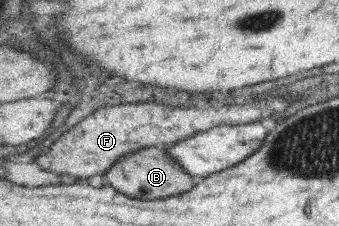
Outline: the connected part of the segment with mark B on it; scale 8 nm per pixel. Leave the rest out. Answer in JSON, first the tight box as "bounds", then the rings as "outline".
{"bounds":[103,146,201,200],"outline":[[[150,146],[126,154],[114,166],[109,167],[103,179],[103,186],[113,186],[131,198],[156,200],[189,193],[201,179],[186,172],[182,164],[174,161],[166,147]]]}

